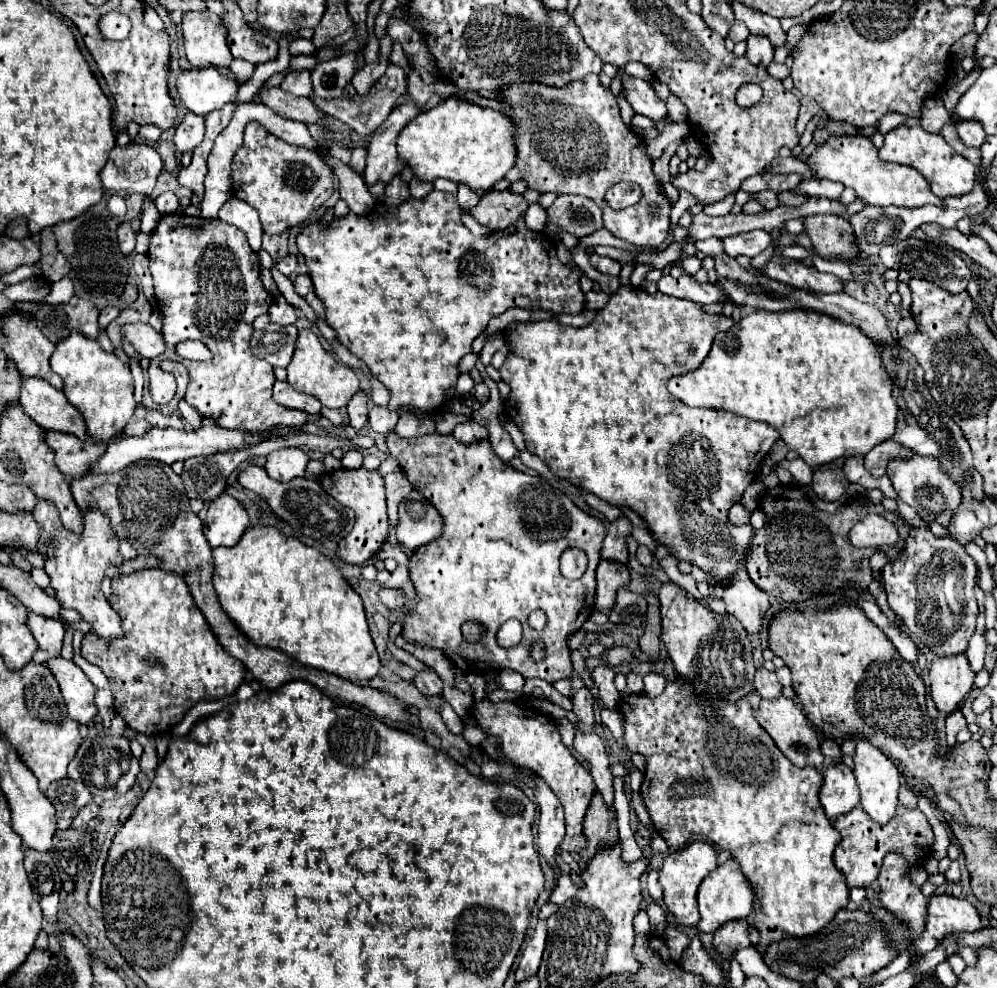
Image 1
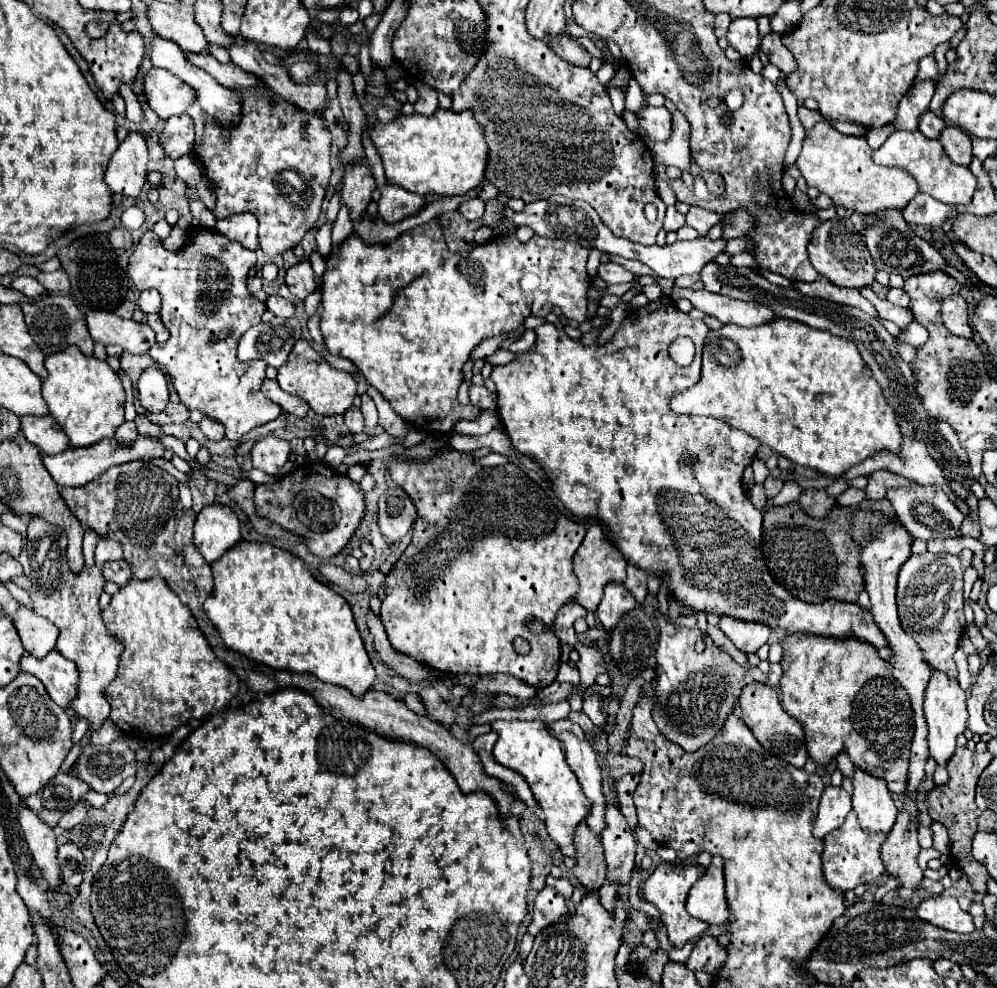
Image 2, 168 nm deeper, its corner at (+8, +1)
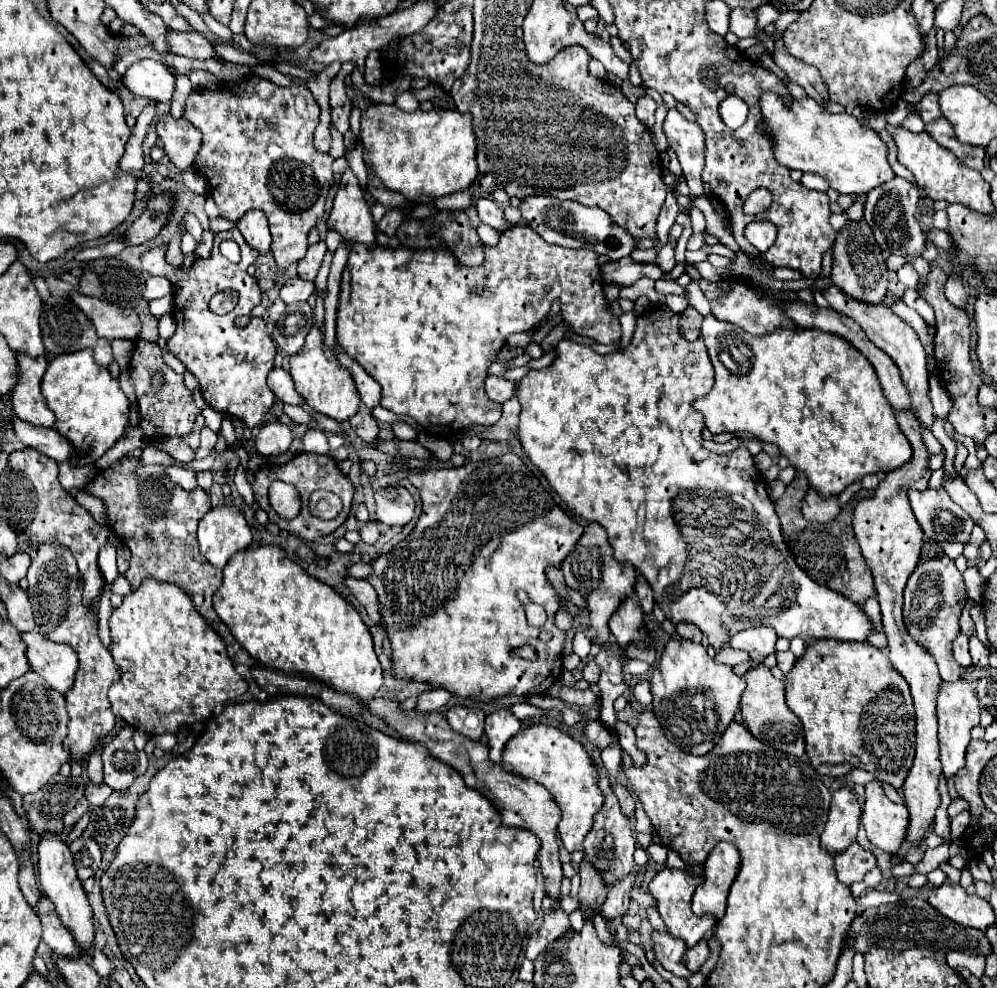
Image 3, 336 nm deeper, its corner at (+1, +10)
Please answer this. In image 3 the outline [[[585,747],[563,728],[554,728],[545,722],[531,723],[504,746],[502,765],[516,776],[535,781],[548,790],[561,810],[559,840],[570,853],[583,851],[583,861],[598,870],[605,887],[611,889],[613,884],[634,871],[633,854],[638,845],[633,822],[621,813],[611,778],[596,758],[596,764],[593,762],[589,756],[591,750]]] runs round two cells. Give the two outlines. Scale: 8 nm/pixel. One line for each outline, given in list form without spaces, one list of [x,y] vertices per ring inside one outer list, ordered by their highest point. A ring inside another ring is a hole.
[[[531,723],[516,733],[504,746],[502,765],[516,776],[537,782],[548,790],[553,801],[559,805],[561,819],[558,837],[570,853],[583,850],[583,841],[593,828],[594,816],[604,804],[604,796],[599,789],[599,764],[589,756],[591,750],[570,736],[563,728],[554,728],[543,723]]]
[[[599,765],[600,780],[598,782],[599,789],[604,796],[604,804],[601,810],[594,816],[593,828],[587,834],[583,841],[583,861],[591,864],[595,870],[598,870],[601,878],[604,878],[605,887],[611,889],[613,884],[625,878],[628,874],[632,874],[636,866],[634,862],[634,852],[638,847],[636,836],[634,835],[633,822],[630,822],[624,814],[621,813],[621,807],[617,797],[612,790],[613,782],[608,777],[603,766]]]

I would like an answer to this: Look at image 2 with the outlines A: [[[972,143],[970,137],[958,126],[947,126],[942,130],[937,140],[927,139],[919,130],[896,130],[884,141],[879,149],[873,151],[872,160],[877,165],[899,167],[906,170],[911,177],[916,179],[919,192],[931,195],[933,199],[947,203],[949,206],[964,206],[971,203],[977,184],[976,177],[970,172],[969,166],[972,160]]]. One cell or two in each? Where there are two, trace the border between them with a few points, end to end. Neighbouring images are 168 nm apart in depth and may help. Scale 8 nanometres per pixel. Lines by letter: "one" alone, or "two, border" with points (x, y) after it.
A: two, border (937, 139), (944, 152), (954, 162), (968, 166)

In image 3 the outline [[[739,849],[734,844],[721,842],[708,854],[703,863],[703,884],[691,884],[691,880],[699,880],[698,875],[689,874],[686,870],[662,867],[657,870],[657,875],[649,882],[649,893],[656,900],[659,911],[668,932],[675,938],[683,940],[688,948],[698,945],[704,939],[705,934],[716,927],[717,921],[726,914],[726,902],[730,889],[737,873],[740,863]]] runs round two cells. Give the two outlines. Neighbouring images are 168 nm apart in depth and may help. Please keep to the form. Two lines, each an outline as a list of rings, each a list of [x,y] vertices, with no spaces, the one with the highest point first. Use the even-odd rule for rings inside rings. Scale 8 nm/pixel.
[[[721,842],[708,854],[703,863],[702,880],[692,898],[692,912],[697,916],[711,915],[717,921],[726,914],[726,902],[740,863],[739,849],[734,844]]]
[[[662,867],[657,870],[657,875],[649,882],[649,893],[656,900],[659,911],[668,932],[675,938],[683,940],[688,948],[698,945],[705,934],[716,927],[717,920],[711,915],[697,916],[692,912],[692,898],[698,884],[691,884],[691,880],[699,880],[698,875],[689,874],[686,870]]]

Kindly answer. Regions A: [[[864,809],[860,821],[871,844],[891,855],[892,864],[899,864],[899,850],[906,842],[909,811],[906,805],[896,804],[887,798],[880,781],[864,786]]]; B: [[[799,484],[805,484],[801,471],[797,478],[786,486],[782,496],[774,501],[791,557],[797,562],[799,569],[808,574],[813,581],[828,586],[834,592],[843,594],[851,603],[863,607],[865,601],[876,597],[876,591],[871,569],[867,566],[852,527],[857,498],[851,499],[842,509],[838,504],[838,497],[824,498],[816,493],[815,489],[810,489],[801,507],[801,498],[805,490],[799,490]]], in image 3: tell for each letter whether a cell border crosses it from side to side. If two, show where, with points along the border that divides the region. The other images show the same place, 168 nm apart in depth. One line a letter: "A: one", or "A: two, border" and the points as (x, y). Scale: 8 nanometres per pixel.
A: one
B: two, border (801, 507), (800, 511), (807, 520), (820, 524), (832, 520), (841, 508)

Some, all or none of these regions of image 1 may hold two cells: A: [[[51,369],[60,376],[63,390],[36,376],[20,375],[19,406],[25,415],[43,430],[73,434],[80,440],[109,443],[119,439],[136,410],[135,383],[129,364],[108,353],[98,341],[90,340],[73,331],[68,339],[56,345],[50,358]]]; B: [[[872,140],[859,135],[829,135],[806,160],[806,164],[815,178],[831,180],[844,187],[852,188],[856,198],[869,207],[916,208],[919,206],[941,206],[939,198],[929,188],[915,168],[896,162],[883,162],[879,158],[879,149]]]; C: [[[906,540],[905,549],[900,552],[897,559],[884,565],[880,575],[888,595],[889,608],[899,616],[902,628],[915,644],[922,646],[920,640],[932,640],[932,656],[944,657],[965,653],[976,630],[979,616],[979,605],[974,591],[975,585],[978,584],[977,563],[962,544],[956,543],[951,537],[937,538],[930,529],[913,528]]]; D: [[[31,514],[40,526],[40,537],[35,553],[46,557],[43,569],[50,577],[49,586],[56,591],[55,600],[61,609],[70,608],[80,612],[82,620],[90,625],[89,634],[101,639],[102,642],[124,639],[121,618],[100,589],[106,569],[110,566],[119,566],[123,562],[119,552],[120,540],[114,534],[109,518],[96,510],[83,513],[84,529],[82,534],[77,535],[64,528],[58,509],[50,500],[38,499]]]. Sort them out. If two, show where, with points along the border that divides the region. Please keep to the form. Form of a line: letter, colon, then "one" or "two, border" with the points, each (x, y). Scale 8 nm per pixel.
A: two, border (60, 391), (80, 414), (84, 422), (84, 433), (90, 439)
B: one
C: one
D: one

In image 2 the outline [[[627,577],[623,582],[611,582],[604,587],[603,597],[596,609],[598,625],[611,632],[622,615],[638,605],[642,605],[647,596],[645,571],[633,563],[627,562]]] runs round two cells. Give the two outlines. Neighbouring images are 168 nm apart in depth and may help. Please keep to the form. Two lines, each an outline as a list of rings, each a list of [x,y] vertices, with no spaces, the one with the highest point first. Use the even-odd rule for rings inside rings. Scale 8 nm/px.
[[[627,562],[626,566],[627,577],[623,581],[625,587],[633,593],[633,598],[636,598],[637,604],[642,605],[647,596],[647,581],[645,571],[633,563]]]
[[[611,582],[604,587],[603,597],[596,609],[598,625],[611,632],[622,615],[638,606],[633,593],[625,587],[624,582]]]

